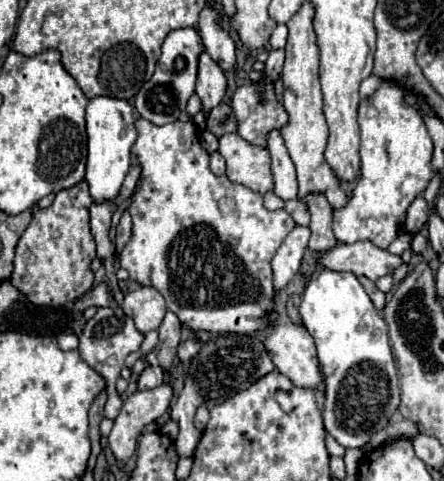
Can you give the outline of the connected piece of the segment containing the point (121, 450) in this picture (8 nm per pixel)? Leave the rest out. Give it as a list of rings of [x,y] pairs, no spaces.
[[[168,381],[152,391],[136,391],[124,399],[124,405],[114,419],[114,427],[108,437],[108,445],[120,463],[126,463],[134,453],[142,429],[166,413],[172,395],[174,389]]]

